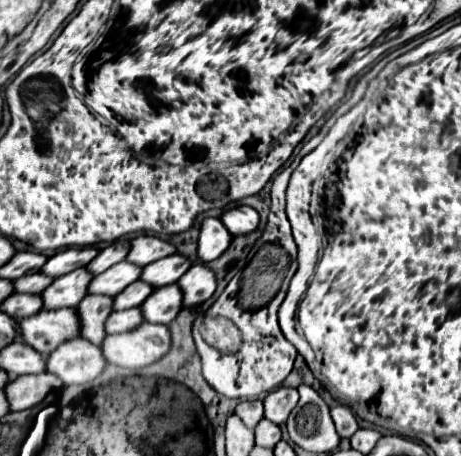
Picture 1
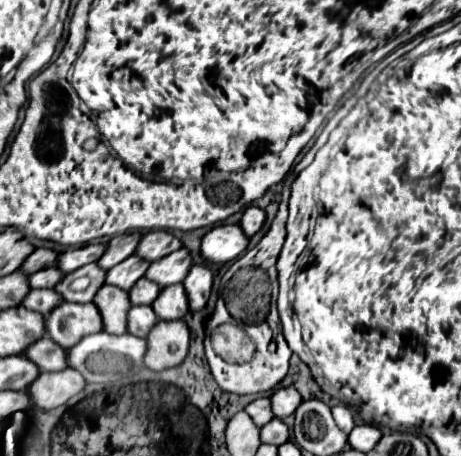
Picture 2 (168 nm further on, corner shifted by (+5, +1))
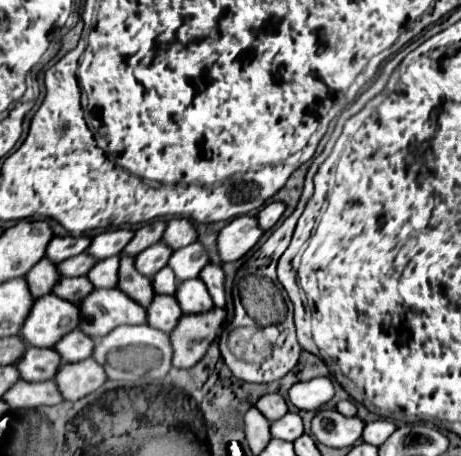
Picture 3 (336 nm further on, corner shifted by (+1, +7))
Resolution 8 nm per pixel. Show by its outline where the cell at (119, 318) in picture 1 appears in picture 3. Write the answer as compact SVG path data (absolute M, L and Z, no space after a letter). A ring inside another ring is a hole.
M160 294L154 296L154 304L150 304L148 308L148 324L164 332L172 332L180 318L182 310L176 296L160 296Z

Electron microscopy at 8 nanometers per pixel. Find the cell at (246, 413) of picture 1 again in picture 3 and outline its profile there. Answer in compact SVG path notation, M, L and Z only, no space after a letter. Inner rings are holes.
M266 394L266 396L262 396L262 398L256 402L256 408L258 408L270 422L282 418L282 416L288 412L286 400L284 400L280 394Z

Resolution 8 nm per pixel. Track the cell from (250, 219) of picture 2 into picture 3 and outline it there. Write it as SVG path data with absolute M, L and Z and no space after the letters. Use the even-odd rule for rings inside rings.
M270 202L270 204L266 204L266 206L260 210L260 214L258 214L260 228L262 228L262 230L270 230L270 228L278 222L278 218L282 216L284 210L286 210L286 204L284 204L284 202Z

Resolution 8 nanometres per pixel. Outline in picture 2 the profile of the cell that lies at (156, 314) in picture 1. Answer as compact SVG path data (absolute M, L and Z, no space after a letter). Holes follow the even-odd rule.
M172 284L160 290L158 298L152 302L152 310L160 320L180 320L188 312L188 298L182 284Z

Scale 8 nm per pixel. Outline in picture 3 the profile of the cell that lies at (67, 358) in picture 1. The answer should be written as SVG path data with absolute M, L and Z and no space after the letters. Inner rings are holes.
M148 324L120 326L120 328L114 328L108 336L96 340L96 348L92 356L98 364L104 366L104 370L108 372L108 378L114 378L114 380L138 380L142 376L164 378L172 368L170 334L156 330Z

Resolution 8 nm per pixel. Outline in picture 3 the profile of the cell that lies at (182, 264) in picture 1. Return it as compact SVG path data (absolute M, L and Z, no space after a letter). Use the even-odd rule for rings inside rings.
M194 242L190 246L184 246L180 250L176 250L168 262L168 266L176 272L176 278L180 282L190 280L190 278L198 278L202 268L210 262L208 252L202 244Z

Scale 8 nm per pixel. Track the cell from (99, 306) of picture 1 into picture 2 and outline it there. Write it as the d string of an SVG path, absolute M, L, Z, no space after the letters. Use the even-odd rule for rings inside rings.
M104 284L96 292L96 298L92 302L96 304L96 308L102 316L104 332L114 334L114 336L126 332L126 312L130 310L128 292L116 288L116 286Z

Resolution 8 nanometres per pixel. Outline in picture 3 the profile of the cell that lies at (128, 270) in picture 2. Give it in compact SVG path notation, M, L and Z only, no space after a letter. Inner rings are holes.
M156 242L154 246L146 248L144 252L140 252L140 254L136 256L136 270L138 270L140 274L152 278L156 272L160 272L160 270L168 264L172 252L174 252L174 250L172 250L170 246L166 246L164 242Z

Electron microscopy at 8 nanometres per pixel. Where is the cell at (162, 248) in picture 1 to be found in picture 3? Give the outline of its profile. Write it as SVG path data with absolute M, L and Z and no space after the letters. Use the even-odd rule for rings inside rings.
M186 218L168 220L168 226L166 226L162 242L166 242L172 250L184 248L184 246L188 246L190 242L196 242L196 240L198 240L198 232L196 232L194 224L190 228L190 220L186 220ZM190 232L192 232L192 238L190 238Z

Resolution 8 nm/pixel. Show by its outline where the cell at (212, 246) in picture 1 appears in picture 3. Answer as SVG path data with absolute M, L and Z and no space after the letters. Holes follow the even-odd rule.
M238 216L228 222L218 236L218 250L222 262L240 260L256 246L262 234L264 230L258 226L258 220L254 216Z

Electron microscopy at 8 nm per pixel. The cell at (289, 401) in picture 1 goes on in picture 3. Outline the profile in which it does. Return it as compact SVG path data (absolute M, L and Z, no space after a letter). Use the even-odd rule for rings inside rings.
M318 376L318 378L312 378L308 382L294 384L290 388L288 396L290 396L290 402L298 410L318 412L318 410L324 410L326 404L332 400L334 384L328 376Z

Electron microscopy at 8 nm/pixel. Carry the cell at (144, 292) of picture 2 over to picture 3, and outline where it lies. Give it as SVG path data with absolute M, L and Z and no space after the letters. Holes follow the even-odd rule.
M162 268L154 278L152 278L152 284L154 284L154 290L156 294L174 294L176 288L178 288L178 280L172 272L172 268Z

